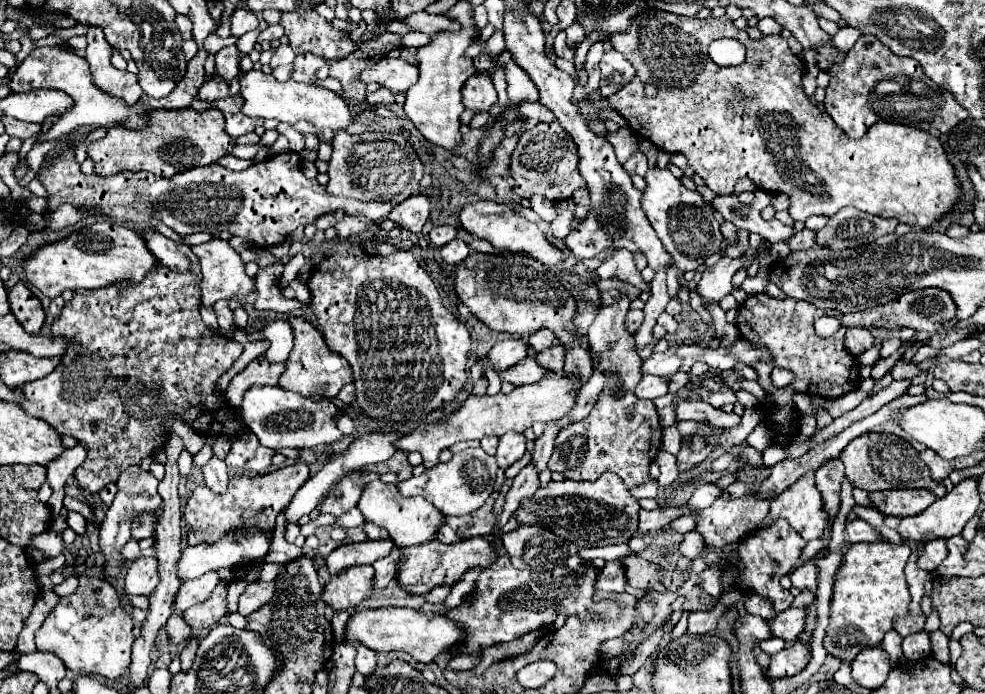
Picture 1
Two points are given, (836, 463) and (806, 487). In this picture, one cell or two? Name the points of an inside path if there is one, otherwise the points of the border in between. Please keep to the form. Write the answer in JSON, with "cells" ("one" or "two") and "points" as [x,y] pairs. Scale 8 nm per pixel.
{"cells":"two","points":[[815,471],[816,486],[818,487],[818,490],[821,492],[821,499],[824,499],[824,510],[825,513],[829,515],[829,521],[831,522]]}

